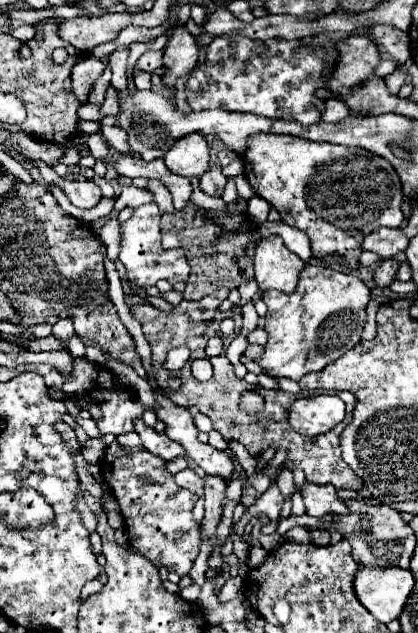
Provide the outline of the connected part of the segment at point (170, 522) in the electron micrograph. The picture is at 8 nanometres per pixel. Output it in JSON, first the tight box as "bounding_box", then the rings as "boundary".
{"bounding_box":[101,443,201,575],"boundary":[[[113,443],[113,447],[109,447],[107,455],[101,461],[101,473],[109,483],[111,493],[119,501],[121,513],[125,517],[129,545],[137,553],[147,557],[157,569],[165,567],[167,571],[187,575],[201,543],[201,529],[191,517],[197,495],[175,485],[173,475],[165,471],[165,461],[149,455],[145,447],[125,449]]]}

